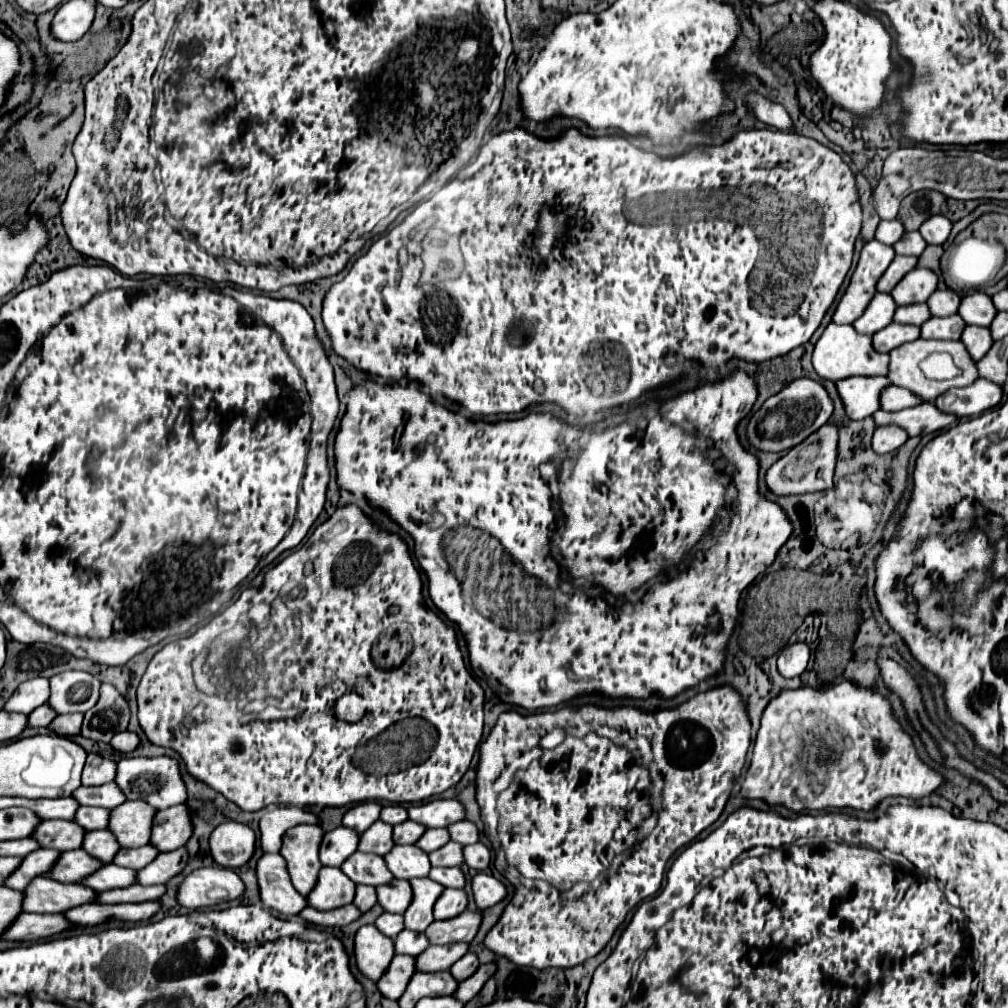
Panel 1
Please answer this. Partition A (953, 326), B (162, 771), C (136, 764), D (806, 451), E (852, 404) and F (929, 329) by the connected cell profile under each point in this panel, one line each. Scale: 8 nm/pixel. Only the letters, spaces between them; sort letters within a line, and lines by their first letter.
A F
B C
D
E

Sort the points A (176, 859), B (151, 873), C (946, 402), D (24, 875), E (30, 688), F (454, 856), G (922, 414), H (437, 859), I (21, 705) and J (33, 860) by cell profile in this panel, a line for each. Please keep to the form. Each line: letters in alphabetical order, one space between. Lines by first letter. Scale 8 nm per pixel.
A B
C
D J
E I
F H
G

